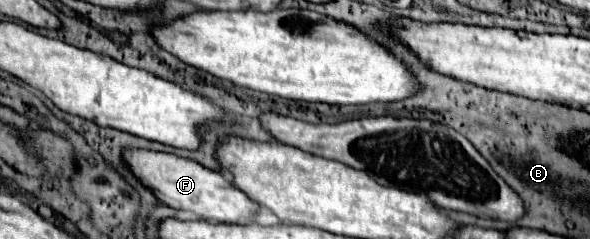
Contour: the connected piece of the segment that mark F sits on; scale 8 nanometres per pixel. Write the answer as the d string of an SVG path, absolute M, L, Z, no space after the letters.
M123 149L125 167L139 179L139 183L167 207L183 209L199 215L199 219L217 221L217 223L237 223L241 219L249 219L257 203L251 203L247 195L243 195L231 181L223 179L219 171L207 169L197 161L183 159L171 153L157 153L147 149Z

